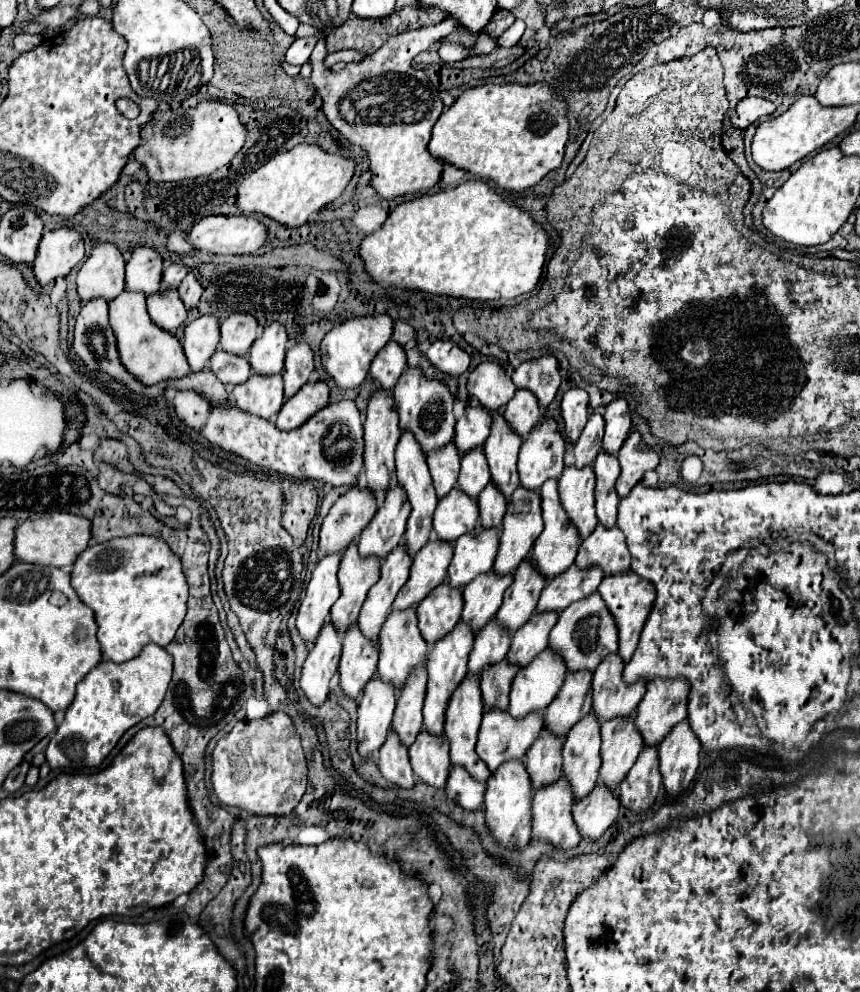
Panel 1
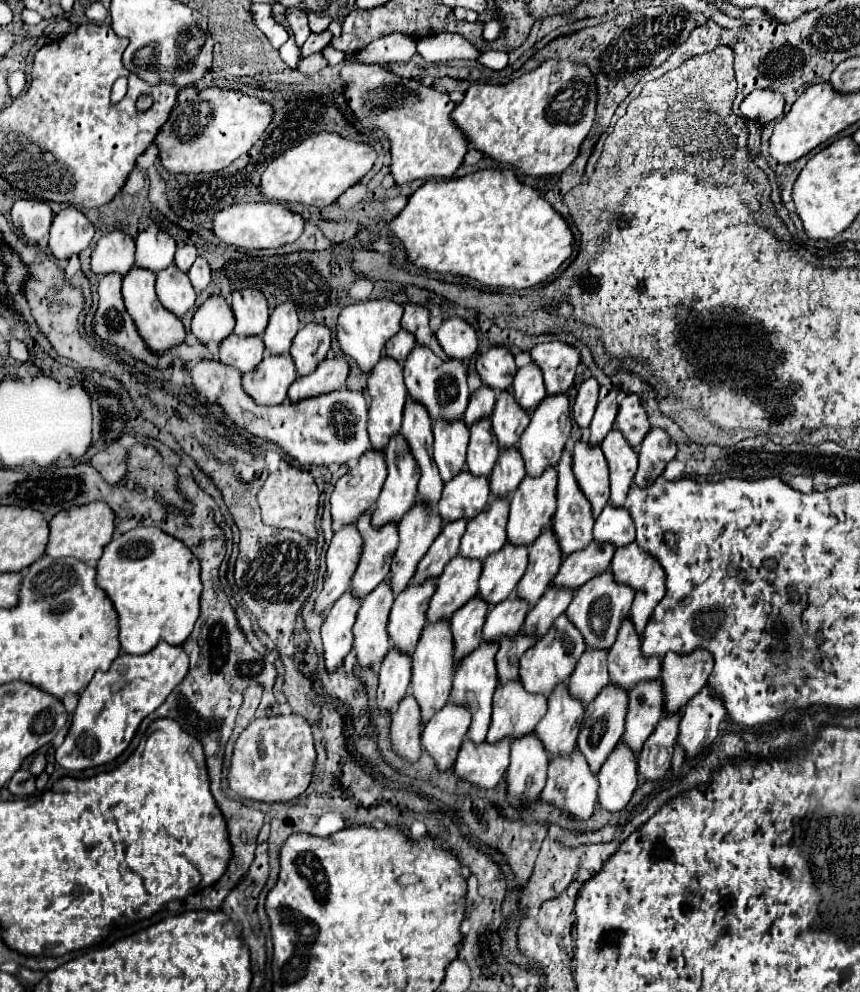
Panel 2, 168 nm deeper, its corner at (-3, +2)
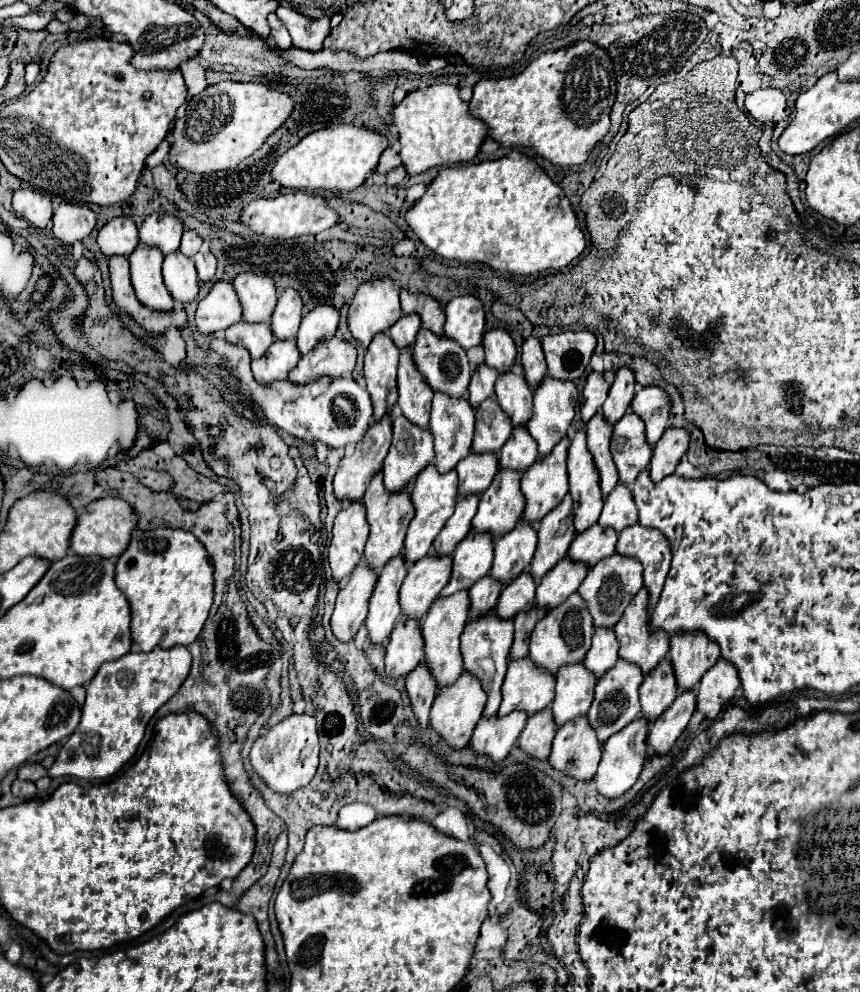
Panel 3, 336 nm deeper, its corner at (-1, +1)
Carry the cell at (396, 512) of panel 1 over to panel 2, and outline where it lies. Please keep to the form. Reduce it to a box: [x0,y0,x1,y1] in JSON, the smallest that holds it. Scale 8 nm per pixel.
[372,434,418,526]

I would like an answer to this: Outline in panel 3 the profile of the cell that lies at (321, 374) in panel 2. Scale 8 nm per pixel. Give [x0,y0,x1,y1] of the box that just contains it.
[288,337,356,385]

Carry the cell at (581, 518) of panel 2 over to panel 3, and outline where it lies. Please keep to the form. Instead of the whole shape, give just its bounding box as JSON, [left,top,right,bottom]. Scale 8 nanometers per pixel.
[568,431,602,533]

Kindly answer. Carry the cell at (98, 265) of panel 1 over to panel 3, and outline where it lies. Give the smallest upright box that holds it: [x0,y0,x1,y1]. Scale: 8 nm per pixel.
[98,217,138,257]

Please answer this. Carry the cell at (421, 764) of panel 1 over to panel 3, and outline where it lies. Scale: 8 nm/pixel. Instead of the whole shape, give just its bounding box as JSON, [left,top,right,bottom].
[430,675,484,749]

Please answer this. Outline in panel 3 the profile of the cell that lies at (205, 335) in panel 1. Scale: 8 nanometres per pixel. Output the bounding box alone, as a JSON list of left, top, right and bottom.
[196,281,240,335]

